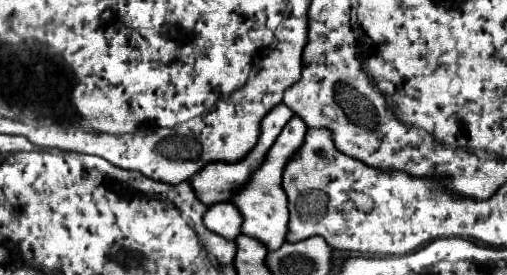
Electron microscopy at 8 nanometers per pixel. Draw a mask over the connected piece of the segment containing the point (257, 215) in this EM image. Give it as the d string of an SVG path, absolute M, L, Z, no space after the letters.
M294 115L290 119L290 123L282 129L282 133L278 135L272 149L268 151L262 167L252 175L250 183L246 183L246 187L242 191L238 191L232 199L232 203L240 209L240 213L244 217L242 233L262 241L270 251L274 251L286 243L290 215L288 215L288 199L282 189L282 175L284 175L284 169L286 169L290 157L294 157L296 151L304 145L306 131L308 131L308 127L304 125L304 121L298 115Z

